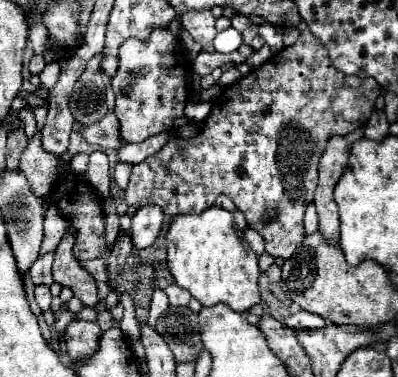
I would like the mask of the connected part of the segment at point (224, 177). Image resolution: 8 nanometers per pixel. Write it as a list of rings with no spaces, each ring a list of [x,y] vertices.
[[[306,29],[306,31],[302,31],[300,39],[294,45],[286,47],[284,51],[280,51],[272,61],[266,61],[258,69],[250,71],[246,77],[242,77],[236,83],[224,87],[222,93],[214,97],[212,111],[206,117],[206,125],[204,125],[204,129],[196,137],[192,137],[188,141],[172,139],[158,153],[150,155],[142,163],[134,165],[132,175],[130,175],[130,185],[126,187],[126,201],[132,207],[144,207],[144,205],[154,203],[154,205],[162,207],[162,211],[166,215],[174,217],[174,215],[180,215],[180,213],[202,213],[206,207],[214,205],[214,201],[216,201],[216,197],[220,193],[224,193],[244,213],[246,223],[264,237],[266,251],[272,257],[288,259],[288,257],[292,257],[294,249],[302,243],[302,237],[304,237],[304,223],[302,223],[302,219],[304,219],[307,205],[314,200],[314,193],[318,183],[318,161],[320,161],[320,155],[322,155],[322,151],[326,147],[328,137],[330,135],[346,135],[346,133],[354,131],[358,125],[366,123],[370,113],[372,113],[372,109],[374,109],[374,101],[376,101],[378,95],[380,95],[380,85],[376,81],[372,81],[372,77],[366,77],[366,79],[364,77],[348,77],[346,73],[340,73],[340,69],[336,69],[332,65],[332,61],[328,61],[328,49],[324,49],[324,45],[320,45],[320,41],[316,41],[316,37],[312,37],[312,33]]]

